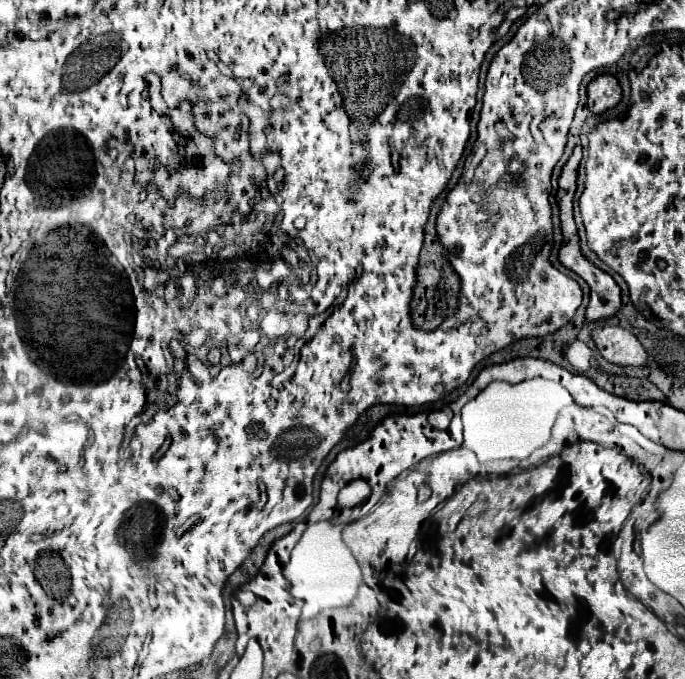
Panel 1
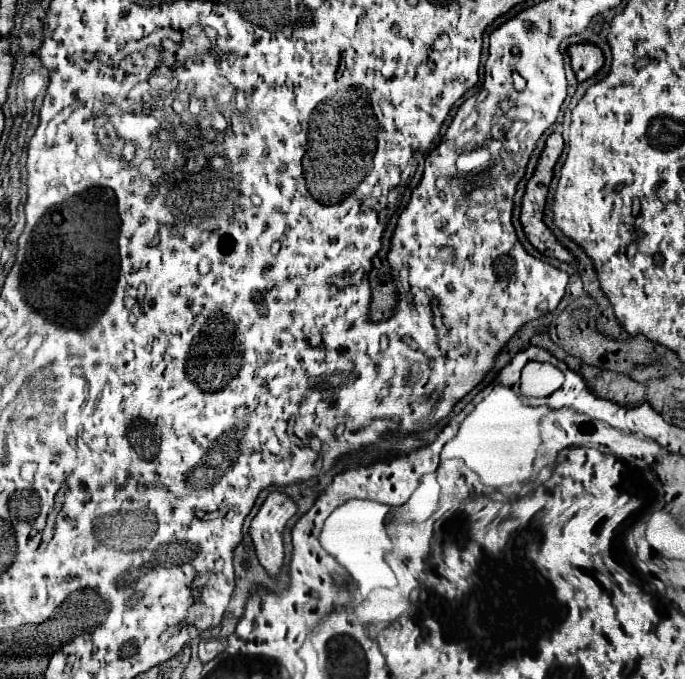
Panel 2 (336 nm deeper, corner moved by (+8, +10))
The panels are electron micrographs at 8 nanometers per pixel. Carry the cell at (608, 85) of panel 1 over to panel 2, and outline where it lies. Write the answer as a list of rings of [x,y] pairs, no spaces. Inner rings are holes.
[[[573,44],[569,46],[569,56],[579,82],[595,76],[603,66],[603,54],[595,44]]]

